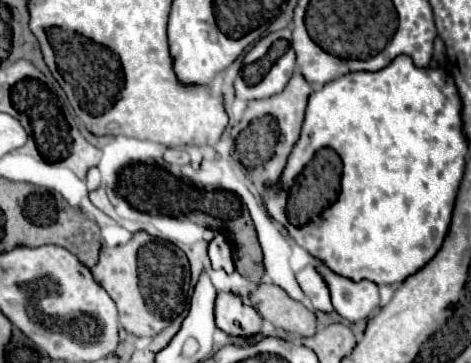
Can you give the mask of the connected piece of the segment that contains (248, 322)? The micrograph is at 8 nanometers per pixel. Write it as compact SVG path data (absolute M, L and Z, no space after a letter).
M228 292L216 298L216 326L226 334L250 338L260 332L262 318L252 306L242 304L236 294Z

